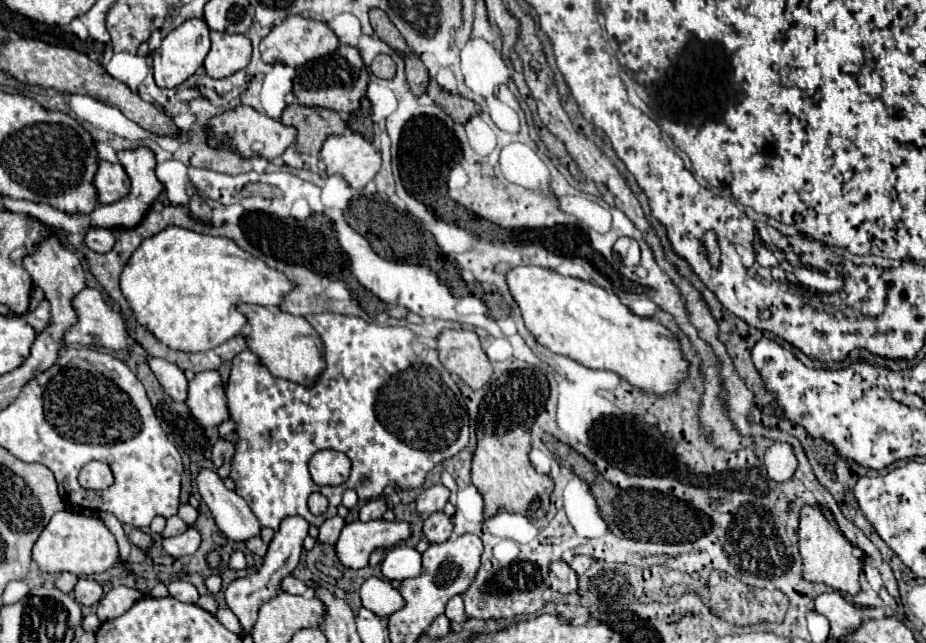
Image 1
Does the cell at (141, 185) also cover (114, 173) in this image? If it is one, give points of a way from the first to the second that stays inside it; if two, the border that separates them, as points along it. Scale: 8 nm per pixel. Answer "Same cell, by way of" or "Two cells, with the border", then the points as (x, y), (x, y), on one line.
Two cells, with the border (98, 205), (115, 203), (123, 199), (130, 192), (131, 183), (129, 177), (124, 171), (124, 167), (120, 165), (120, 162)

